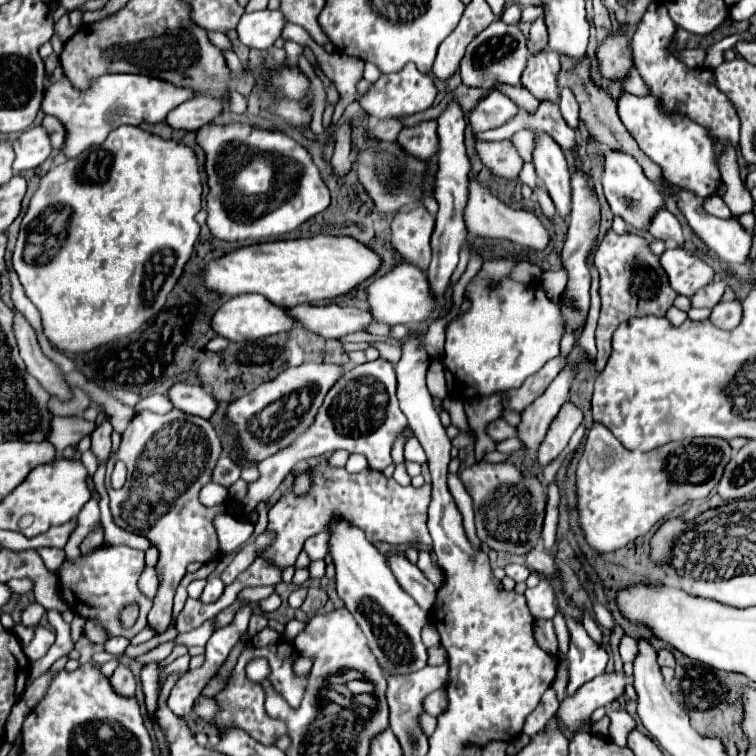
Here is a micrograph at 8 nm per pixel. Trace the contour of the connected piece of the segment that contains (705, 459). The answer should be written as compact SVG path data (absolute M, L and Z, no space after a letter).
M602 423L594 425L586 433L584 451L576 467L576 511L578 525L584 533L586 543L598 553L610 553L626 547L636 537L648 533L660 519L674 511L674 507L684 505L694 499L704 499L712 487L718 485L726 463L730 461L732 449L728 441L716 437L696 437L682 439L668 445L660 445L648 453L636 453L626 449Z

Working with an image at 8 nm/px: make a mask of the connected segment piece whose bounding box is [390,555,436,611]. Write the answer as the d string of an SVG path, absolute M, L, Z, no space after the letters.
M392 555L390 557L390 569L400 583L400 587L414 597L414 601L424 609L430 611L436 599L436 587L422 575L422 571L412 565L406 557L402 555Z

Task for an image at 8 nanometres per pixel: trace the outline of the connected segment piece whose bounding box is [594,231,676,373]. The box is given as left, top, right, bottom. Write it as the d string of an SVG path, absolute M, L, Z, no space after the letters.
M608 231L608 235L602 239L602 243L596 247L594 251L594 265L600 273L600 299L602 299L602 307L600 307L600 317L598 317L598 327L596 327L596 371L600 373L602 367L606 365L608 357L610 357L610 341L614 331L618 329L620 323L632 319L632 317L646 317L646 315L664 315L670 307L672 307L672 297L676 297L676 293L672 295L654 295L652 293L652 301L648 299L650 289L646 287L648 283L656 283L662 281L660 279L660 271L648 271L646 273L646 265L644 265L644 251L648 251L648 241L638 237L638 235L616 235L614 231Z

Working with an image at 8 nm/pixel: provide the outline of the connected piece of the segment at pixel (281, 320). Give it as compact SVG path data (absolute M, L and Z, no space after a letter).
M236 295L220 305L220 309L212 315L212 331L216 335L226 337L228 341L248 341L248 339L260 339L274 333L288 331L296 325L296 321L288 315L284 307L272 305L260 295Z

